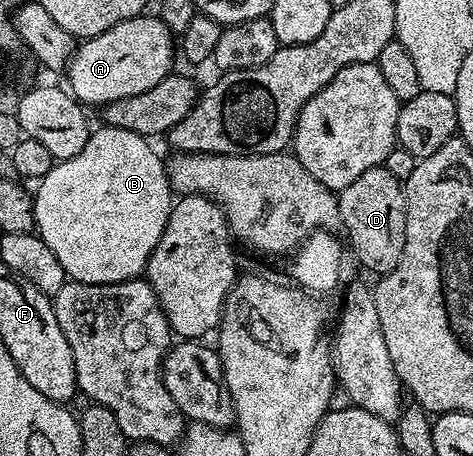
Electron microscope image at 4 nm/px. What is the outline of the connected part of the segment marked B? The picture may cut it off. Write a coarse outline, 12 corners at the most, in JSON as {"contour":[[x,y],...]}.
{"contour":[[93,129],[34,190],[73,282],[129,282],[170,220],[165,159]]}

